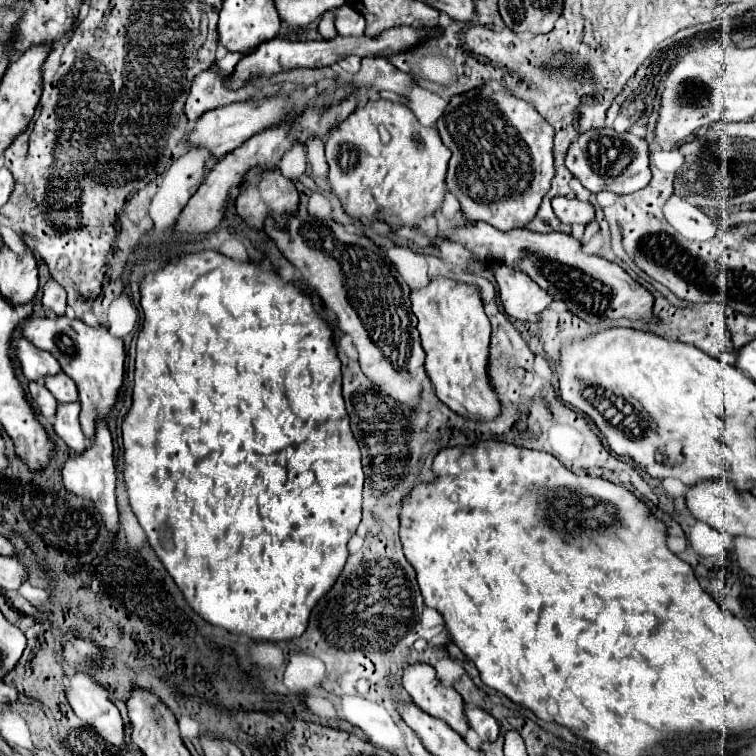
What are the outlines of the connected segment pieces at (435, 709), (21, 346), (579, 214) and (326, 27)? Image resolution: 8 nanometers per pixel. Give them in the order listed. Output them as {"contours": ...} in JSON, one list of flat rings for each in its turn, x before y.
{"contours":[[[418,661,406,665,402,671,402,687,422,711,442,719,456,733,466,733,468,723,464,717,462,695,452,687,440,687,440,679,428,663]],[[24,337,16,341,16,357,24,377,30,381,38,381,44,375,54,375,60,371,60,365,52,353,34,347]],[[554,197,552,199,552,209,554,209,556,217,566,225,574,225,574,223,588,225,594,219,594,207,588,201]],[[324,13,322,19,320,19,320,25,318,25,318,33,330,41,334,39,338,33,336,33,336,27,334,27,334,13]]]}

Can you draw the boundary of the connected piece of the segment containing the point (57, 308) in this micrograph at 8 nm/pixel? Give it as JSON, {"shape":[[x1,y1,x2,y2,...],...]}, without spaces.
{"shape":[[50,279,42,289,42,303,50,307,56,315,64,315,66,311,66,291,54,279]]}

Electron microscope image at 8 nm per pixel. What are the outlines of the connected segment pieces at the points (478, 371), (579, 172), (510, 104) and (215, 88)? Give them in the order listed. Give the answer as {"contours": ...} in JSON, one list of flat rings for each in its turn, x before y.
{"contours":[[[434,277,424,289,414,289,410,299,412,299,412,311,418,317,422,349,426,353,426,373,432,379,438,399,442,403,446,403,458,415,486,419,486,421,494,419,500,413,500,403,496,399,496,393,488,385,488,377,486,377,490,321,484,313,484,305,480,299,480,287,462,283,462,281,454,281,448,277]],[[614,129,582,133,568,149,566,167,590,193,612,191,616,195,628,195,646,187,652,177,648,169,648,143,632,133,616,133]],[[490,81,452,97,436,129,452,151,446,185,458,197,466,219,486,221,500,231,524,227,536,215,554,179,554,127,506,87]],[[210,67,208,71,202,71,198,79,192,81,192,89,188,93,184,113,188,121,196,121,206,111,214,107,226,107,232,103,244,103,250,99,250,95,260,87,260,79,248,83,246,87,238,91,230,91,224,87,224,79,216,75,216,69]]]}

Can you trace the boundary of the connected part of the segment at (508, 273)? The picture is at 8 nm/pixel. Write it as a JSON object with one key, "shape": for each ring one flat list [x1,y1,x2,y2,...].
{"shape":[[494,265,494,277,500,287,504,313,516,321,534,321,552,303,548,293,518,269]]}

